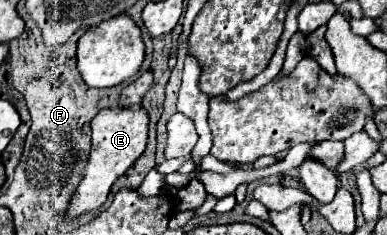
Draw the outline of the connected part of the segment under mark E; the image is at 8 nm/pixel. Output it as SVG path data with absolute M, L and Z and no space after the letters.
M105 108L101 110L93 120L91 120L91 154L89 154L89 164L85 168L85 176L75 190L71 204L69 204L69 218L75 218L79 214L85 214L89 210L99 208L107 196L111 186L115 184L117 178L121 178L143 154L147 146L147 126L149 126L149 116L145 108L133 110L133 108Z

